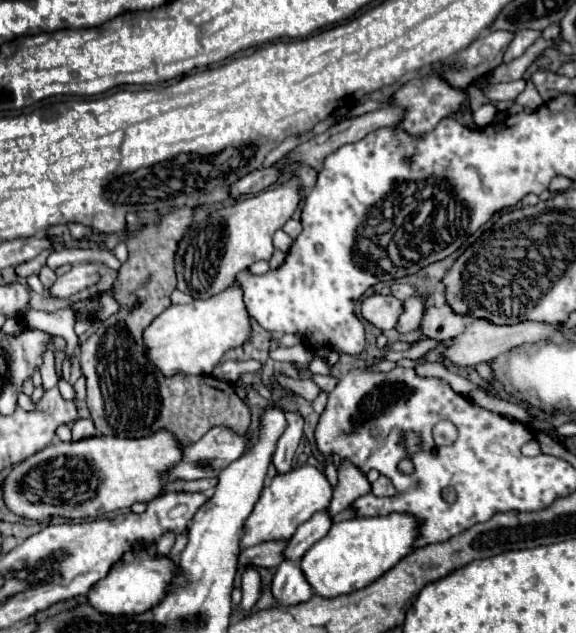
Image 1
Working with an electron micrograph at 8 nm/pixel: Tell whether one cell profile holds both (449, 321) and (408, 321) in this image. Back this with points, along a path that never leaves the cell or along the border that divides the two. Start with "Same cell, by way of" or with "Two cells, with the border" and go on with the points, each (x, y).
Two cells, with the border (416, 333), (420, 321), (423, 319), (423, 312), (426, 301)

